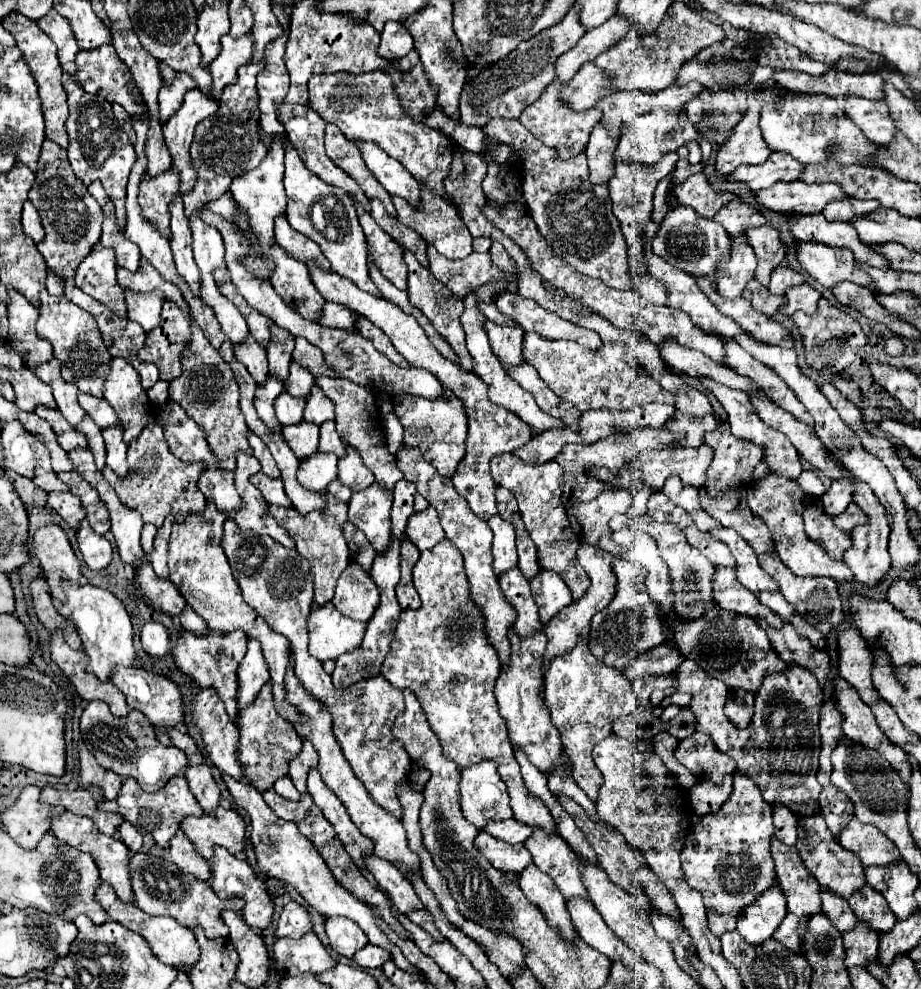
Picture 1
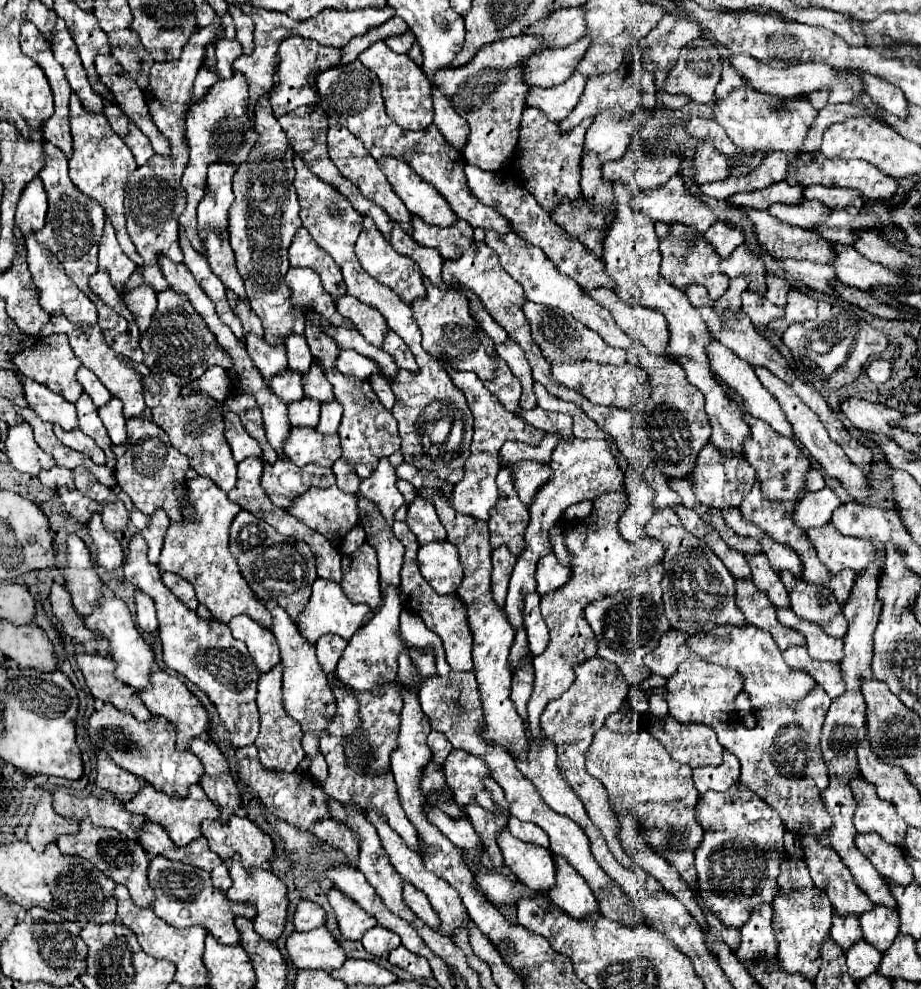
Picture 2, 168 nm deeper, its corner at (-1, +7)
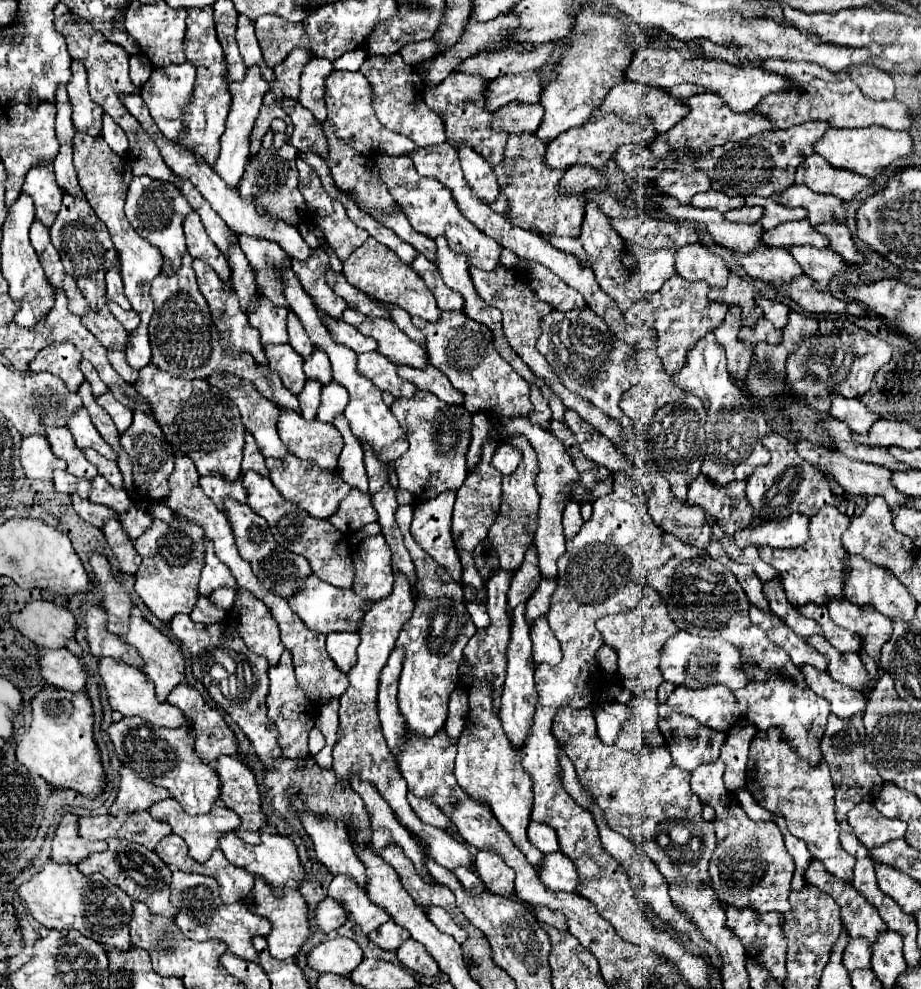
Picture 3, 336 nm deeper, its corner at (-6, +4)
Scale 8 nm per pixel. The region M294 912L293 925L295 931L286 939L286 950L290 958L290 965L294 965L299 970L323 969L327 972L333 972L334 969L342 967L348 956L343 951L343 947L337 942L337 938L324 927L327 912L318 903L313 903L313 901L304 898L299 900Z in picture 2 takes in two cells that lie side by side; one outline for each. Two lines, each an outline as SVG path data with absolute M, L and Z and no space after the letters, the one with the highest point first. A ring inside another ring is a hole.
M301 898L294 912L293 925L295 931L307 932L325 926L327 912L318 903Z
M324 926L307 932L294 931L286 940L289 963L299 970L333 972L348 959L337 938Z

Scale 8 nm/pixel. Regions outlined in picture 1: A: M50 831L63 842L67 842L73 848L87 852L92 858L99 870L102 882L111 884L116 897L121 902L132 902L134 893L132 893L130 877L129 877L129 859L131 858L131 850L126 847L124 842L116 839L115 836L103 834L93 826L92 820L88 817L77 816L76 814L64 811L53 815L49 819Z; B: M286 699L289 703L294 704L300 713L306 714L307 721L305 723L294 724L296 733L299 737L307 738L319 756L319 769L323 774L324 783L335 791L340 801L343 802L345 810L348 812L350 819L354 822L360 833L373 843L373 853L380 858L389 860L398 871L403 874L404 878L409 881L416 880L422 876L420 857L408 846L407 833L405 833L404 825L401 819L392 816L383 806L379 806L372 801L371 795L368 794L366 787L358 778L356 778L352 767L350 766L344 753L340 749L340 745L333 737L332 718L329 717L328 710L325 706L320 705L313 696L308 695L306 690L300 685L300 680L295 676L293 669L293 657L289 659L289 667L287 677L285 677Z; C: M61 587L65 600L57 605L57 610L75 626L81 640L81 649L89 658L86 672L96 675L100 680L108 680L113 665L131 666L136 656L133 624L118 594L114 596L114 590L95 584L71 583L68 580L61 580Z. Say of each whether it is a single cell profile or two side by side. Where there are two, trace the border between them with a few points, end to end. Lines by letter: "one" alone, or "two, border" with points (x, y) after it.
A: one
B: one
C: one

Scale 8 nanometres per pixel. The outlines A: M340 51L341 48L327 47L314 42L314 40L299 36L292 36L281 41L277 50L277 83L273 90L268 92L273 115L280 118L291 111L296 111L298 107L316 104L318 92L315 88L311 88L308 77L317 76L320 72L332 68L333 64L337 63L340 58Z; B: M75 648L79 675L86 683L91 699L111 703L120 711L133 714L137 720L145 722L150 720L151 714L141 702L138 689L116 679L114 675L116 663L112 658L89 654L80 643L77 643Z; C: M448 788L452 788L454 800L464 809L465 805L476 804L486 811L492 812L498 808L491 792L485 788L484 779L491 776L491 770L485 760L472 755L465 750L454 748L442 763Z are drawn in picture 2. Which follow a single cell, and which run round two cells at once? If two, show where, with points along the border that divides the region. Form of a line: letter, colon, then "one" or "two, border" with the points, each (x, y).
A: one
B: one
C: one

